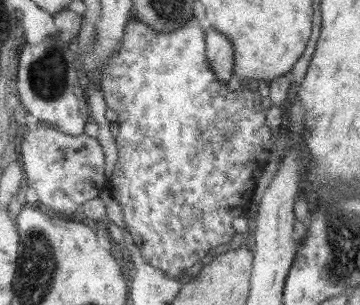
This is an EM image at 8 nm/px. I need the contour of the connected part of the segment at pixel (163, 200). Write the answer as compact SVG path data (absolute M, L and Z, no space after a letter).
M133 18L125 25L125 36L123 36L123 46L117 49L112 57L102 66L100 76L100 86L106 105L117 112L117 122L120 126L119 136L116 143L119 148L119 158L111 178L107 180L107 189L111 198L114 198L123 212L123 218L127 230L130 232L135 246L141 251L142 257L151 266L162 270L169 278L177 280L183 270L195 264L195 256L191 252L191 242L193 250L211 250L215 246L223 246L231 242L235 231L232 225L233 219L237 216L246 216L251 206L252 198L256 188L257 172L267 164L267 160L274 152L273 140L271 140L271 129L267 125L266 110L261 104L262 96L259 91L253 91L248 84L243 84L236 91L229 91L227 83L221 83L213 74L208 58L206 57L206 43L203 30L199 28L199 22L191 18L189 22L181 25L175 32L169 34L159 34Z

